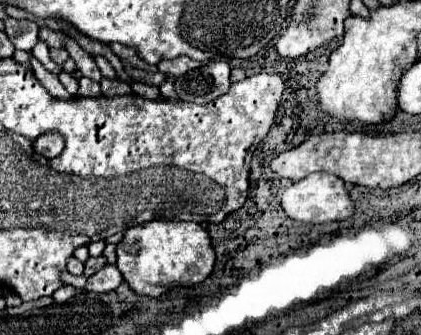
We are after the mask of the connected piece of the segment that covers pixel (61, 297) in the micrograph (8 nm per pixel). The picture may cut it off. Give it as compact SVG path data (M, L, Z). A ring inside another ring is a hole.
M64 285L53 295L53 299L57 303L65 303L71 297L74 297L80 293L80 289L77 289L71 285Z

